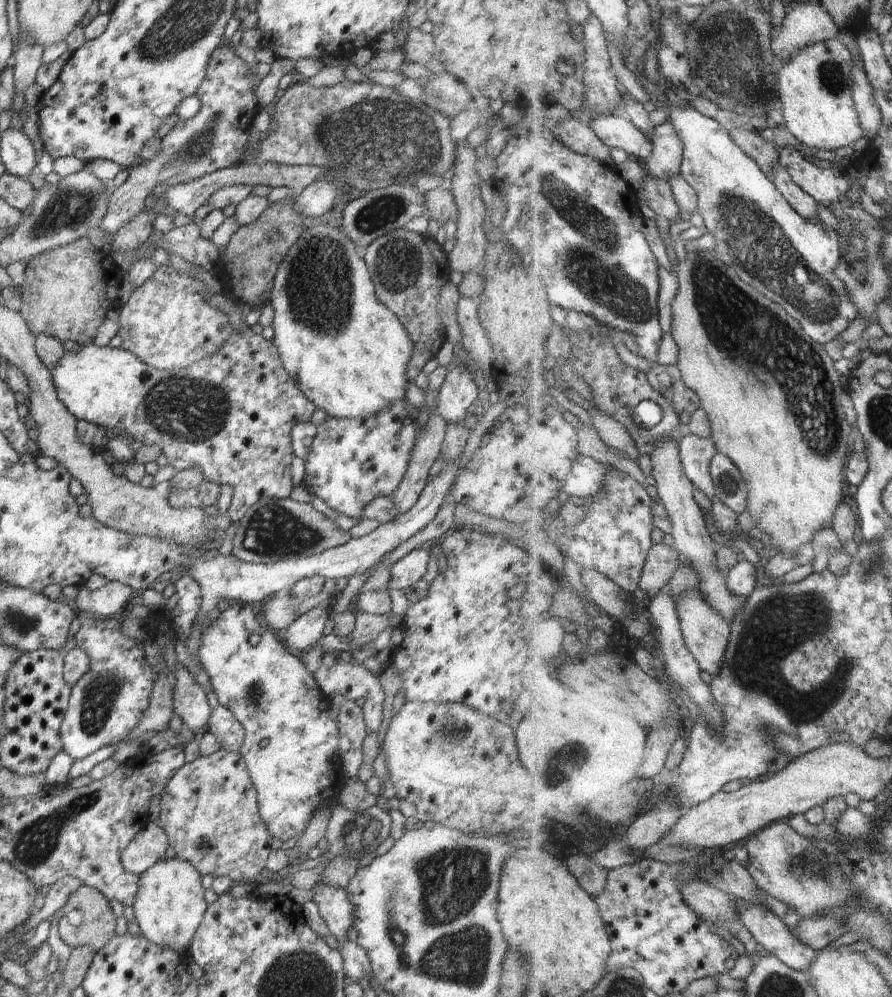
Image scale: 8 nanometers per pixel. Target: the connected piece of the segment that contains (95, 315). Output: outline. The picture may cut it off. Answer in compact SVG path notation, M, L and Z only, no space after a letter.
M81 237L67 246L42 252L30 258L26 263L25 275L19 281L22 305L18 313L23 316L30 333L35 338L38 335L56 338L62 344L71 340L81 347L91 346L110 309L119 308L117 305L118 288L121 288L122 272L112 262L110 253L95 248L88 237Z

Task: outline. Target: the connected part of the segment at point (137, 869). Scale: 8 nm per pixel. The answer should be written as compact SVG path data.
M150 822L121 853L123 868L140 876L160 860L165 860L168 848L168 836L164 830Z

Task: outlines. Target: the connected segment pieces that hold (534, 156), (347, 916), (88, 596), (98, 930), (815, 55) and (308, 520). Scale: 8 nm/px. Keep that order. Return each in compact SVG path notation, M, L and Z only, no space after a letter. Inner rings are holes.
M515 121L510 127L510 140L495 159L497 168L491 182L506 206L500 228L517 261L528 277L543 279L554 306L560 304L560 308L568 311L591 315L598 323L605 323L618 332L631 332L638 339L640 356L657 362L666 336L659 306L661 266L646 240L646 218L640 210L640 191L626 182L611 163L574 150L545 127L524 127ZM551 231L558 232L558 240L562 238L568 248L558 247L557 252L548 252L548 232Z
M319 882L318 884L316 884L316 886L314 886L312 888L312 890L314 891L314 897L313 897L313 901L316 902L316 904L318 905L319 909L320 909L320 916L322 917L322 919L324 920L324 922L326 923L326 926L328 927L328 930L330 931L330 936L332 936L338 943L341 944L341 948L342 948L342 943L346 943L348 941L348 930L350 930L350 928L353 927L353 919L355 918L355 909L352 907L351 901L348 899L348 896L345 894L344 891L342 891L341 889L336 889L335 887L326 887L325 885L320 885Z
M108 581L106 586L90 592L85 584L78 584L78 597L74 599L80 613L94 615L100 619L114 618L129 605L133 589L117 581Z
M81 885L78 891L70 896L68 903L64 906L64 910L62 910L62 914L64 916L61 918L60 924L58 924L58 933L60 933L60 938L64 943L72 949L75 947L88 946L92 948L95 953L98 953L107 946L107 943L116 934L117 917L110 909L109 900L98 892L98 890L90 886ZM76 909L78 909L80 916L82 916L82 920L80 920L78 926L70 924L70 920L68 920L68 914L70 914L70 912L76 912Z
M839 39L814 44L781 69L780 105L785 125L804 145L839 152L866 137L855 102L855 56Z
M259 499L246 513L238 523L233 540L232 555L248 563L270 564L279 561L297 560L303 557L310 557L321 554L327 549L332 549L351 540L350 532L345 532L334 522L333 516L325 516L315 510L313 506L301 504L294 500L288 499Z

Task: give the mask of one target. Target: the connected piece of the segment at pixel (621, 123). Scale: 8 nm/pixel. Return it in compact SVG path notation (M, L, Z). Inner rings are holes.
M627 115L598 116L590 126L608 147L622 149L628 155L645 162L652 157L653 140Z

